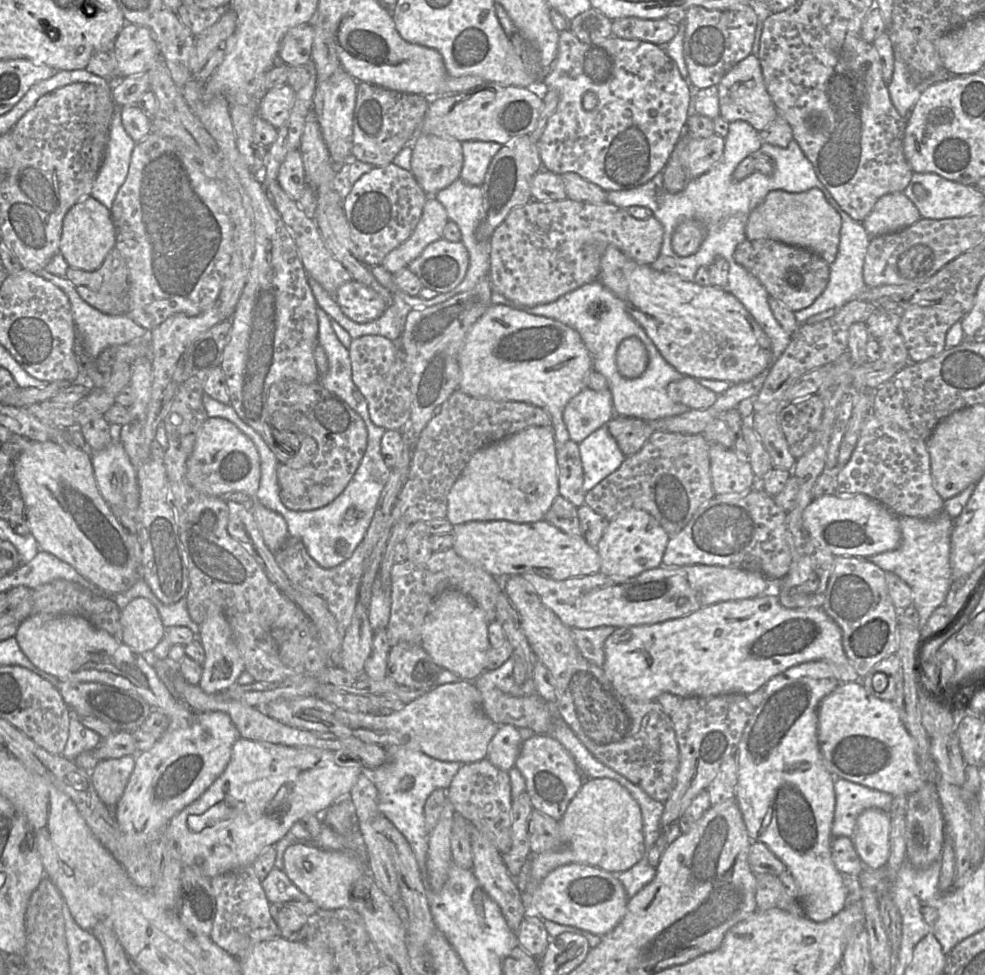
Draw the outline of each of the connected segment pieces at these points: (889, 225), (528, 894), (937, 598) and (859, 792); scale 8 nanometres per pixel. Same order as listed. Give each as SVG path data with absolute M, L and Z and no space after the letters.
M895 192L880 197L862 223L868 234L876 237L907 228L919 219L915 204L903 192Z
M587 779L559 821L559 836L554 847L544 853L531 855L530 877L521 894L525 915L539 916L533 905L533 894L553 870L568 864L582 864L620 874L645 857L646 851L640 808L629 792L615 780Z
M945 510L931 518L899 517L899 546L866 558L883 571L896 574L910 587L912 605L919 614L919 630L926 625L932 612L943 605L952 583L950 546L953 524L954 519Z
M833 776L833 786L835 792L835 809L831 828L832 838L852 837L856 825L857 817L865 810L877 808L887 811L892 803L893 796L867 788L837 776Z

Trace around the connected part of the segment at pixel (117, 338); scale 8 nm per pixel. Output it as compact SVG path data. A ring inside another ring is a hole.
M45 270L35 273L60 287L68 296L73 313L76 333L84 343L89 358L96 358L105 348L112 345L127 344L146 334L147 329L136 323L129 314L109 315L89 305L77 292L76 286L66 277L51 274Z

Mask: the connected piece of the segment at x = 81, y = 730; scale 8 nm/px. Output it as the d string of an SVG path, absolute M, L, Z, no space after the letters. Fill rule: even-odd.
M69 710L69 732L62 756L74 760L81 752L94 750L102 738L94 731L85 728L78 720L79 716Z

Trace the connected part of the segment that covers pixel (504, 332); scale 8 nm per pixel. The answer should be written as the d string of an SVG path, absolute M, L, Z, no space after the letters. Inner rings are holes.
M491 304L485 313L473 324L473 326L468 331L459 352L458 361L461 371L461 381L458 389L460 389L462 392L476 398L487 398L495 401L519 401L538 406L544 409L551 418L551 426L554 432L557 447L570 440L568 429L565 425L565 422L563 421L563 410L566 404L586 387L587 376L593 369L592 356L576 330L558 320L544 317L543 315L530 314L524 308L508 304Z

